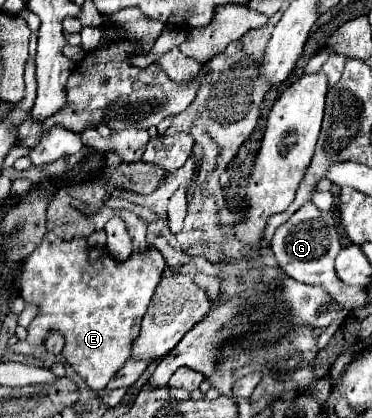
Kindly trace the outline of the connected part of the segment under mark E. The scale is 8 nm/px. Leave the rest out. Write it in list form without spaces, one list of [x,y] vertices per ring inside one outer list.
[[[45,236],[37,250],[25,258],[23,274],[21,274],[21,296],[25,302],[33,302],[39,306],[39,314],[29,324],[29,344],[43,344],[51,330],[59,330],[65,336],[63,356],[77,370],[81,378],[91,386],[91,390],[101,392],[107,388],[109,380],[117,374],[117,370],[129,360],[129,344],[139,334],[141,318],[149,306],[153,290],[161,280],[165,268],[163,256],[155,248],[147,248],[143,252],[133,252],[125,262],[117,262],[109,256],[105,248],[89,248],[85,238],[73,238],[69,242],[59,236]]]

